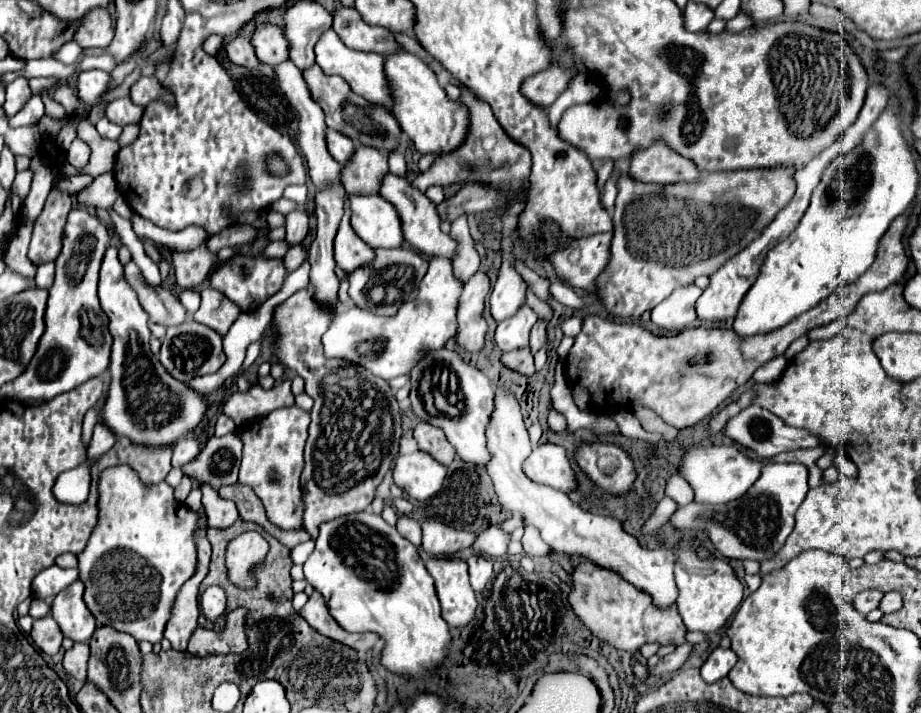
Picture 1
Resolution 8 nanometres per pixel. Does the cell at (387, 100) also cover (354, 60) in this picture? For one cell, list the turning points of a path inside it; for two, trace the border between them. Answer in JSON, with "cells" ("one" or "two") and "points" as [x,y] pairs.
{"cells":"one","points":[[380,94]]}

